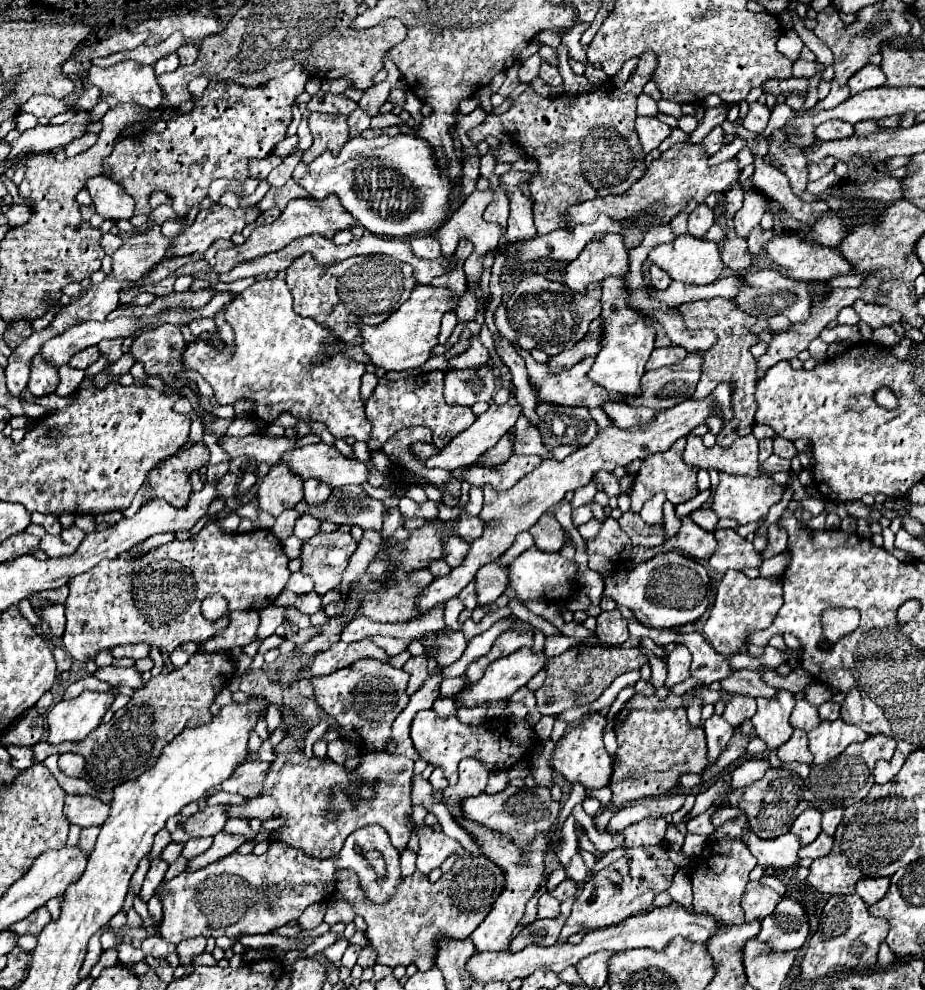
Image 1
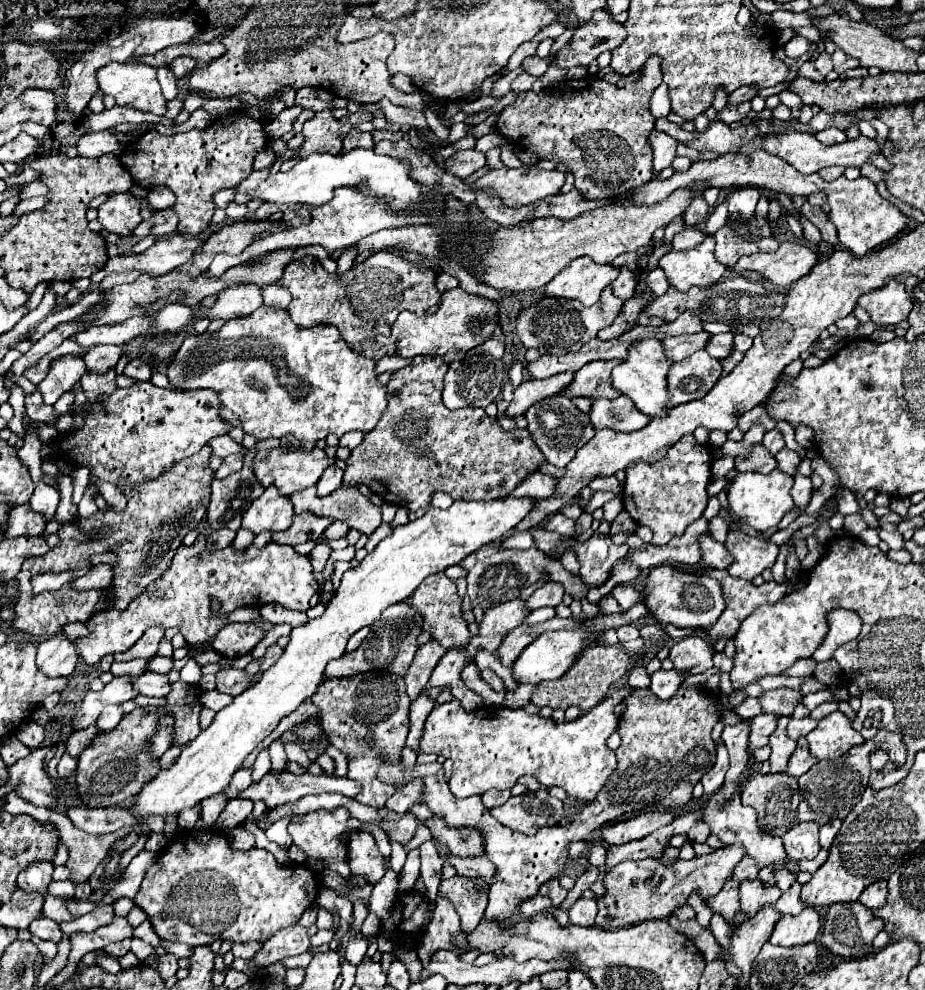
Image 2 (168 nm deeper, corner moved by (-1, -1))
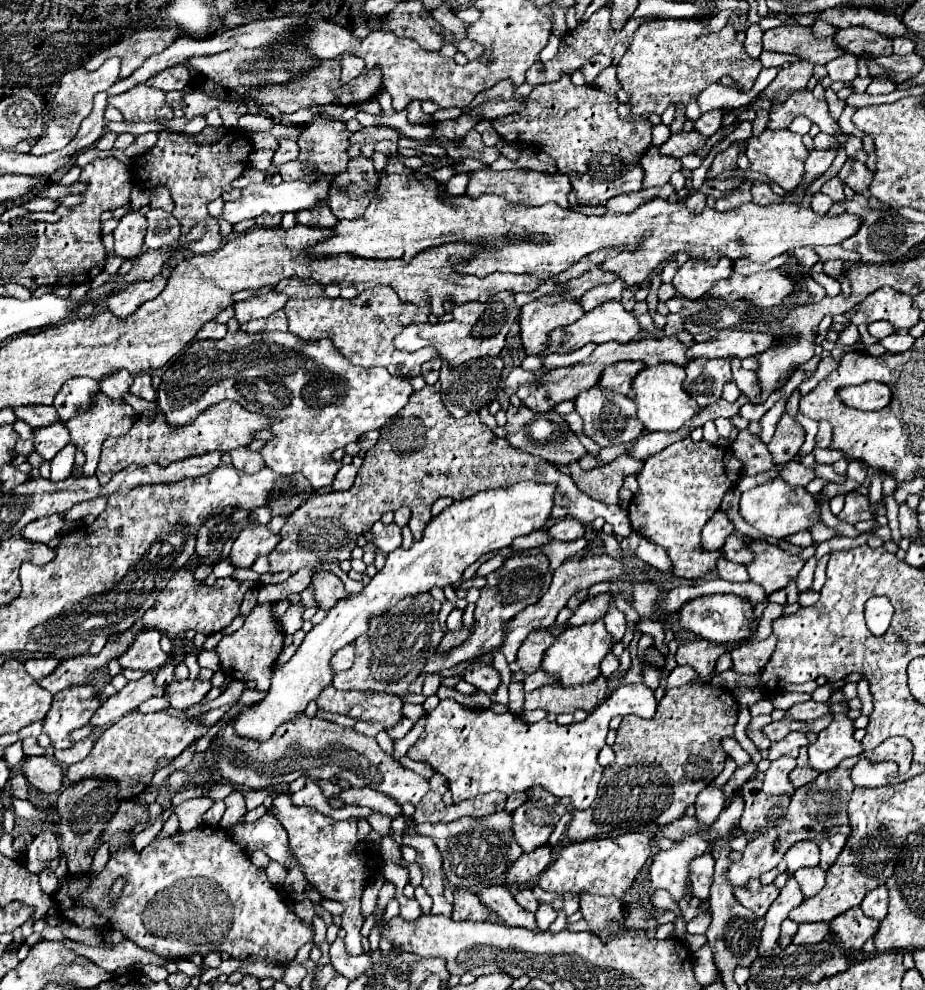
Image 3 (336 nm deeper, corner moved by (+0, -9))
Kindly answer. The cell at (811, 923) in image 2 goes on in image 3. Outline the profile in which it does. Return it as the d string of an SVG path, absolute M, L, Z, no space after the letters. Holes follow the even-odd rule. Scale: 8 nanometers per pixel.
M814 922L814 924L800 924L798 932L792 938L792 944L818 944L828 932L826 922Z

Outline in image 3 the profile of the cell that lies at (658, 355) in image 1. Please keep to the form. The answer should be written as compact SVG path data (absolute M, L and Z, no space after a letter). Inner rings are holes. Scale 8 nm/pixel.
M720 330L716 338L706 342L694 342L688 346L686 356L694 358L726 358L726 356L756 356L772 346L776 340L774 334L760 332L742 332L742 330Z

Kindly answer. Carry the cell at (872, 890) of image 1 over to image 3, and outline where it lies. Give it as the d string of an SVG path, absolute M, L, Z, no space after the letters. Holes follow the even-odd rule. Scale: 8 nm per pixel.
M880 886L880 888L872 890L872 892L868 892L866 898L862 900L860 908L862 908L862 912L866 916L882 920L886 916L886 912L888 912L888 890L886 890L886 886Z

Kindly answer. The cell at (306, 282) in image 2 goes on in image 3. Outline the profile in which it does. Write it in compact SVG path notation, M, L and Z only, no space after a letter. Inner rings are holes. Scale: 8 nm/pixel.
M286 278L274 286L278 294L286 294L288 302L284 306L284 312L290 320L290 332L304 338L304 340L320 340L330 338L334 346L352 360L352 364L370 368L380 366L386 368L392 376L418 376L420 368L426 360L438 356L434 347L425 347L417 352L396 350L392 340L400 332L404 324L418 324L426 322L430 310L418 308L410 302L400 302L398 294L388 286L374 286L372 290L364 290L352 300L344 298L326 298L322 284L318 284L312 278L298 280Z

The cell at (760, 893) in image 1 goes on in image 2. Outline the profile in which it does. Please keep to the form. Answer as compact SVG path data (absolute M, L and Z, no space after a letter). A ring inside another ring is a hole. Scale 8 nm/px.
M743 880L739 886L739 900L741 910L749 916L755 916L757 910L765 904L775 904L781 896L781 890L777 886L769 886L761 880Z

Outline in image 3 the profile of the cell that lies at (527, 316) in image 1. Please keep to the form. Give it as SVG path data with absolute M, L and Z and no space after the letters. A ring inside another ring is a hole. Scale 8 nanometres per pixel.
M612 300L612 302L606 302L606 304L600 304L596 306L592 312L586 312L580 320L576 320L572 326L564 326L564 328L556 328L552 330L550 334L550 346L546 346L538 358L544 360L548 354L570 354L578 348L582 348L584 344L588 342L596 342L596 344L602 344L602 342L630 342L634 340L636 336L640 334L640 326L638 326L638 320L632 312L628 312L622 302L618 300Z

